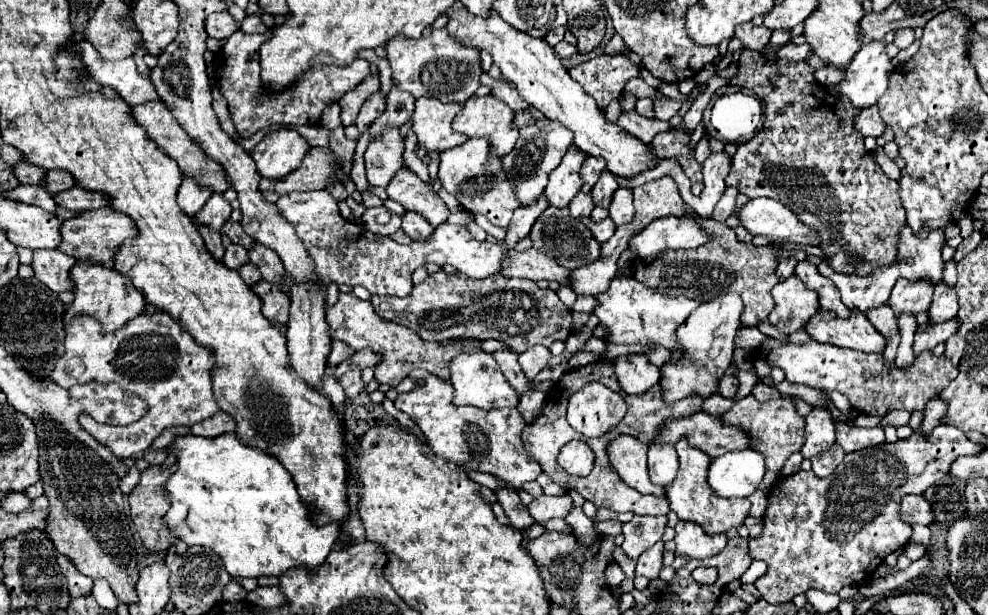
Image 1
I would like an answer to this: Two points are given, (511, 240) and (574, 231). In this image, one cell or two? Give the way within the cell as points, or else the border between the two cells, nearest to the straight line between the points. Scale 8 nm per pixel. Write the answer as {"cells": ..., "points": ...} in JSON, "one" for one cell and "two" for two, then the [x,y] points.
{"cells":"two","points":[[527,238],[537,217],[540,217],[541,213],[546,208],[549,208],[549,206]]}

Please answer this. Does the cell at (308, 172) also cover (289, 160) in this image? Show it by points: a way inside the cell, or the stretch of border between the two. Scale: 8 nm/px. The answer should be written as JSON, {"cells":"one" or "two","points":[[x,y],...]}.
{"cells":"two","points":[[261,177],[280,179],[287,176],[290,172],[300,167],[304,156],[311,148]]}

